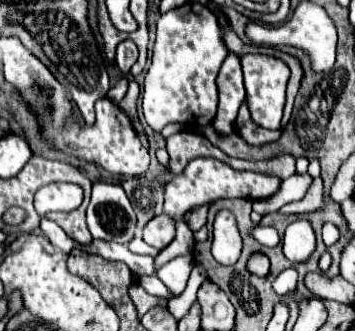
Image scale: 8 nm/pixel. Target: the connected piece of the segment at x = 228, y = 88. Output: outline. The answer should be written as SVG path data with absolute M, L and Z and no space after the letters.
M229 51L227 59L223 61L217 81L219 81L217 85L219 87L219 109L217 109L217 119L213 121L213 125L219 133L229 135L229 131L233 131L239 105L245 99L243 69L239 63L239 57L233 51Z

